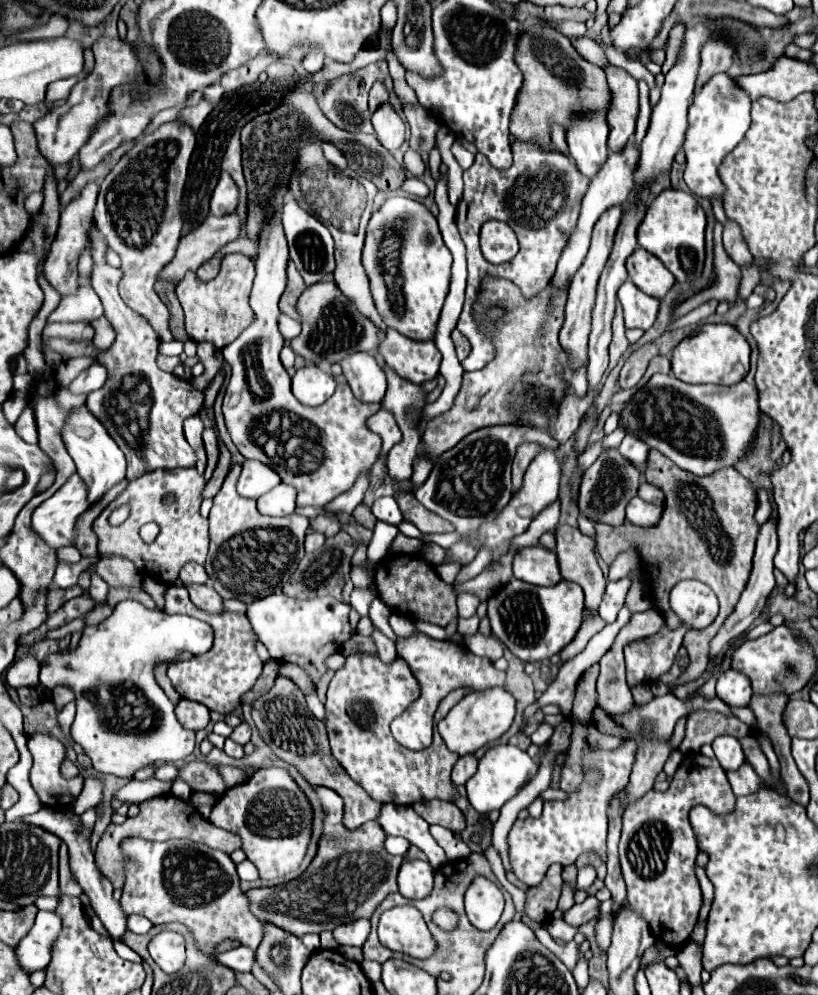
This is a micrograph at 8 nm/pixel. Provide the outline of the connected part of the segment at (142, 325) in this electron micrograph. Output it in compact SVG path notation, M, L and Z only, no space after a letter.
M96 225L88 231L90 253L94 261L92 269L92 289L100 297L104 305L104 315L116 329L116 339L110 349L102 351L96 361L102 363L108 371L108 379L102 389L88 395L86 405L88 409L100 419L100 423L108 429L110 437L120 445L128 461L128 479L140 477L140 473L164 467L194 467L196 453L184 439L182 423L184 419L198 415L204 403L204 395L192 387L190 381L178 379L172 373L158 369L156 355L158 355L158 337L150 323L138 313L132 313L124 301L118 297L118 281L122 271L106 263L108 245L100 237Z

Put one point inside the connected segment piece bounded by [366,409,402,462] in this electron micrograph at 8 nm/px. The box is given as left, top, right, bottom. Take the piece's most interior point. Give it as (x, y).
(383, 422)

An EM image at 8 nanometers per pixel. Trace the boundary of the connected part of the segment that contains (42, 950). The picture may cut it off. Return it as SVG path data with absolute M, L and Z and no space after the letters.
M38 911L34 927L14 949L20 967L28 975L48 965L52 941L58 937L58 933L60 933L60 917L52 911Z

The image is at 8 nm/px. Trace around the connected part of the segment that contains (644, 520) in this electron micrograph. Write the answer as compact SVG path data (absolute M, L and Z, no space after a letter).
M634 497L628 507L626 507L626 519L638 527L652 527L656 525L658 517L662 513L662 507L650 505L646 501L642 501L640 497Z

